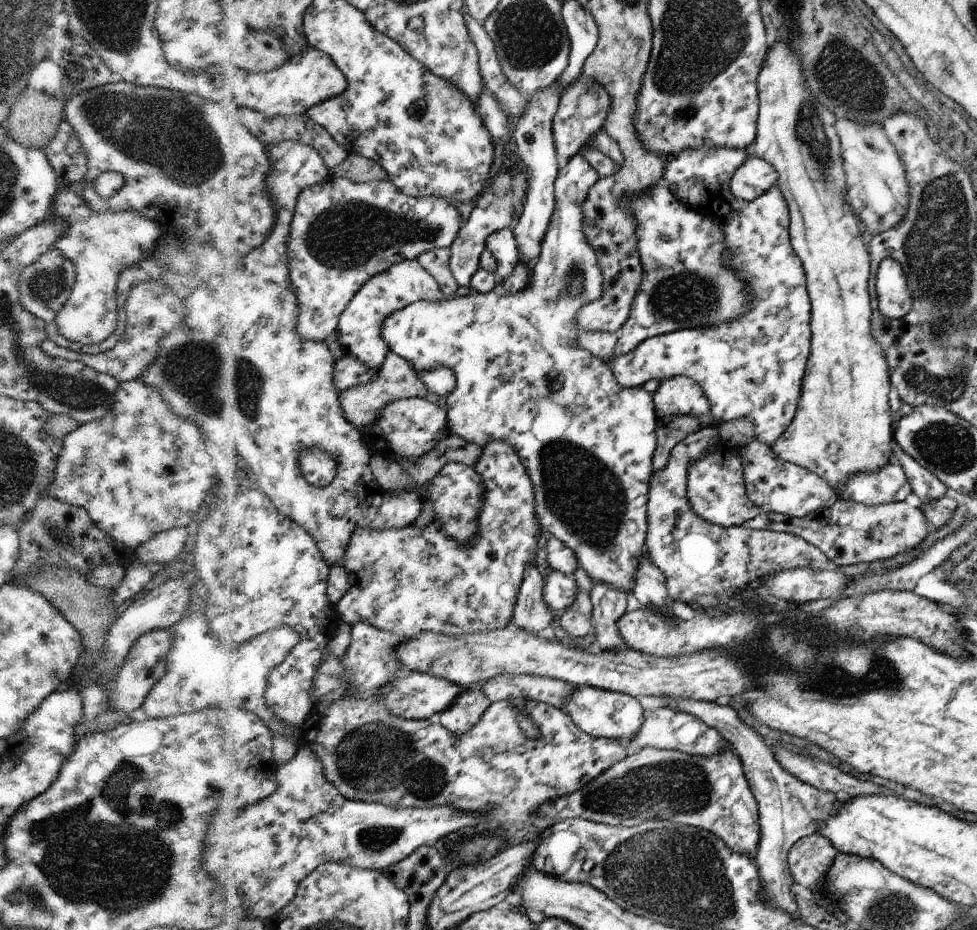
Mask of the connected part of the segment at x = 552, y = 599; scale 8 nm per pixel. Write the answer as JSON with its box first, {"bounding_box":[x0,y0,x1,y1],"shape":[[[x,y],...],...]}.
{"bounding_box":[544,571,579,610],"shape":[[[552,571],[544,580],[544,602],[549,610],[571,607],[579,594],[578,585],[571,575]]]}

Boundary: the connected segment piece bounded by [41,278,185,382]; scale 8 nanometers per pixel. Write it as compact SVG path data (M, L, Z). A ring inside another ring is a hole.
M146 278L132 288L125 305L128 318L125 330L118 343L111 349L96 355L60 347L46 338L41 345L42 351L50 357L59 357L66 361L81 361L89 368L94 368L99 374L105 373L119 382L129 382L140 377L140 374L155 360L160 340L170 333L184 319L185 307L174 292L162 281L148 281Z

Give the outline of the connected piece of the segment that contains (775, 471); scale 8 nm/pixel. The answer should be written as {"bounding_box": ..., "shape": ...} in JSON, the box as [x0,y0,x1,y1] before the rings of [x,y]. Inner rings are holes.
{"bounding_box":[740,439,837,517],"shape":[[[757,439],[746,444],[740,454],[745,468],[745,484],[749,498],[760,506],[762,513],[781,513],[790,517],[804,517],[812,512],[832,507],[837,502],[834,488],[816,474],[780,461],[765,443]]]}

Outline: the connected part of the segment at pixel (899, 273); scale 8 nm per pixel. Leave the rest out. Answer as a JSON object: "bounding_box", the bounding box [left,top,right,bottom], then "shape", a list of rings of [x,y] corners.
{"bounding_box":[874,259,913,319],"shape":[[[885,259],[878,268],[874,285],[880,313],[890,319],[903,318],[913,308],[907,276],[896,260]]]}

